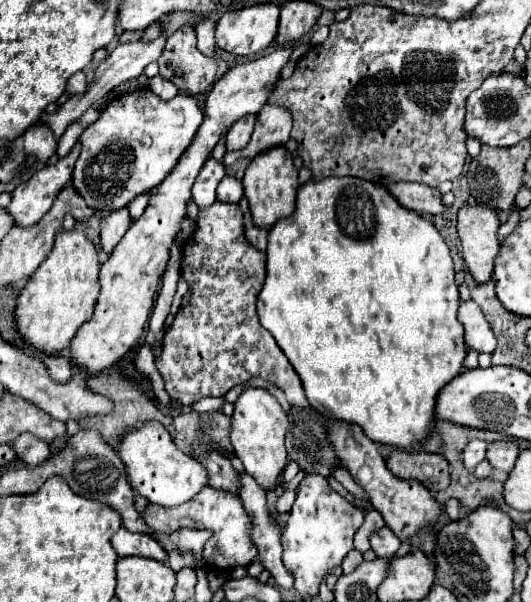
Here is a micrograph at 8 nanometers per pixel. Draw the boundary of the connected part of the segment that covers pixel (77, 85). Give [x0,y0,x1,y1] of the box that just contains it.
[67,72,87,94]

